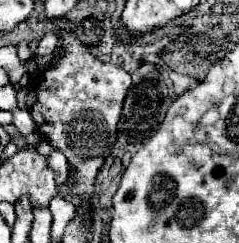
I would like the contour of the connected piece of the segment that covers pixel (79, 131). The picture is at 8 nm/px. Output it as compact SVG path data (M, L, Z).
M62 32L62 46L66 50L64 58L52 66L44 68L40 80L34 80L38 92L36 104L30 108L32 120L38 130L68 158L70 166L76 168L76 182L72 194L82 194L84 204L94 190L94 178L110 154L116 140L116 124L120 118L124 96L130 88L130 74L114 64L104 64L90 54L74 34Z

